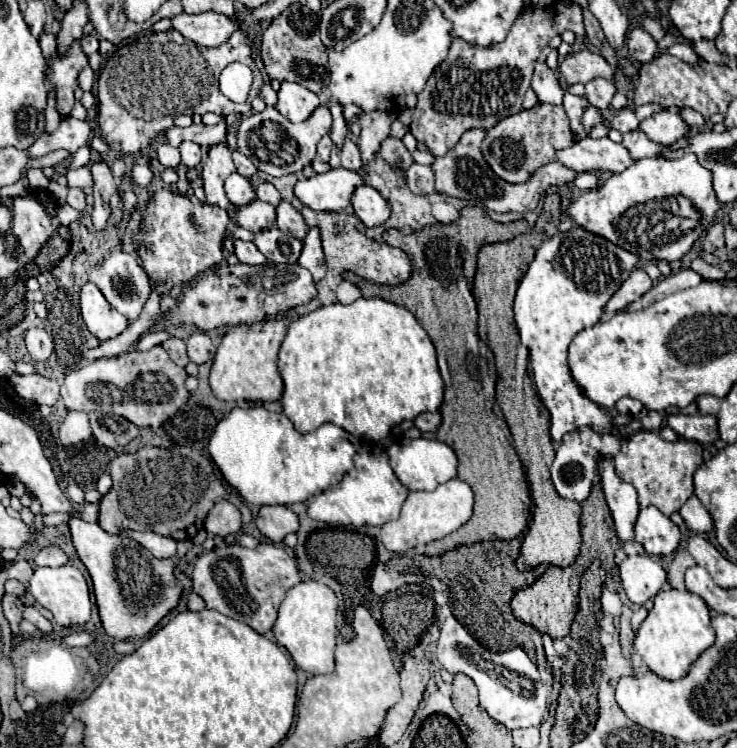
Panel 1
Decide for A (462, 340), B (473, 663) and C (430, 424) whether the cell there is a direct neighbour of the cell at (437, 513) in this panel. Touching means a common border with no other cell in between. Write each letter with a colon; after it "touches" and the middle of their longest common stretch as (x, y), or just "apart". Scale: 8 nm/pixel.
A: touches (469, 517)
B: apart
C: apart

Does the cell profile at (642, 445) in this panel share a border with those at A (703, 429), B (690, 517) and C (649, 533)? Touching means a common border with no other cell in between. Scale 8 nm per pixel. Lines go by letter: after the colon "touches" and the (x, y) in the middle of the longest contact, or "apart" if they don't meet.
A: touches (691, 440)
B: touches (685, 501)
C: touches (657, 508)

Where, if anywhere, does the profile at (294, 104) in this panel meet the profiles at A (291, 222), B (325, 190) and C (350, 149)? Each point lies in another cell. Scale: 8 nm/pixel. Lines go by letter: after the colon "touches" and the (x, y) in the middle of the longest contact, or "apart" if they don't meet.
A: apart
B: apart
C: apart

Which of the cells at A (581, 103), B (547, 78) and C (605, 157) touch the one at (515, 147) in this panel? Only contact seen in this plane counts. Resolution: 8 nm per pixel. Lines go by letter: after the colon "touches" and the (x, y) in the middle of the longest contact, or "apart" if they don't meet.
A: touches (569, 122)
B: touches (550, 103)
C: touches (563, 149)

